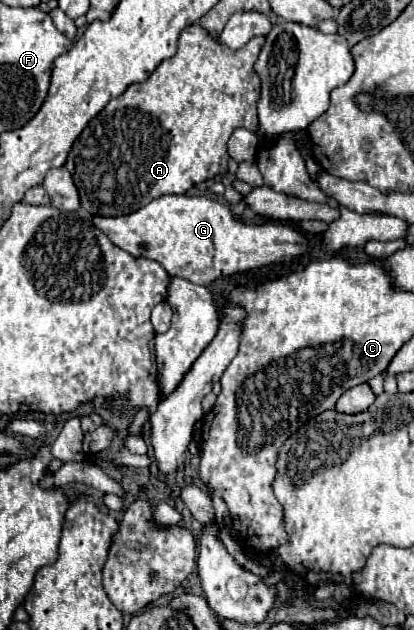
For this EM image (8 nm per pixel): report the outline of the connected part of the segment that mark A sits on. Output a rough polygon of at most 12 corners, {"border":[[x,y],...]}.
{"border":[[197,24],[65,168],[93,216],[225,174],[263,42]]}

